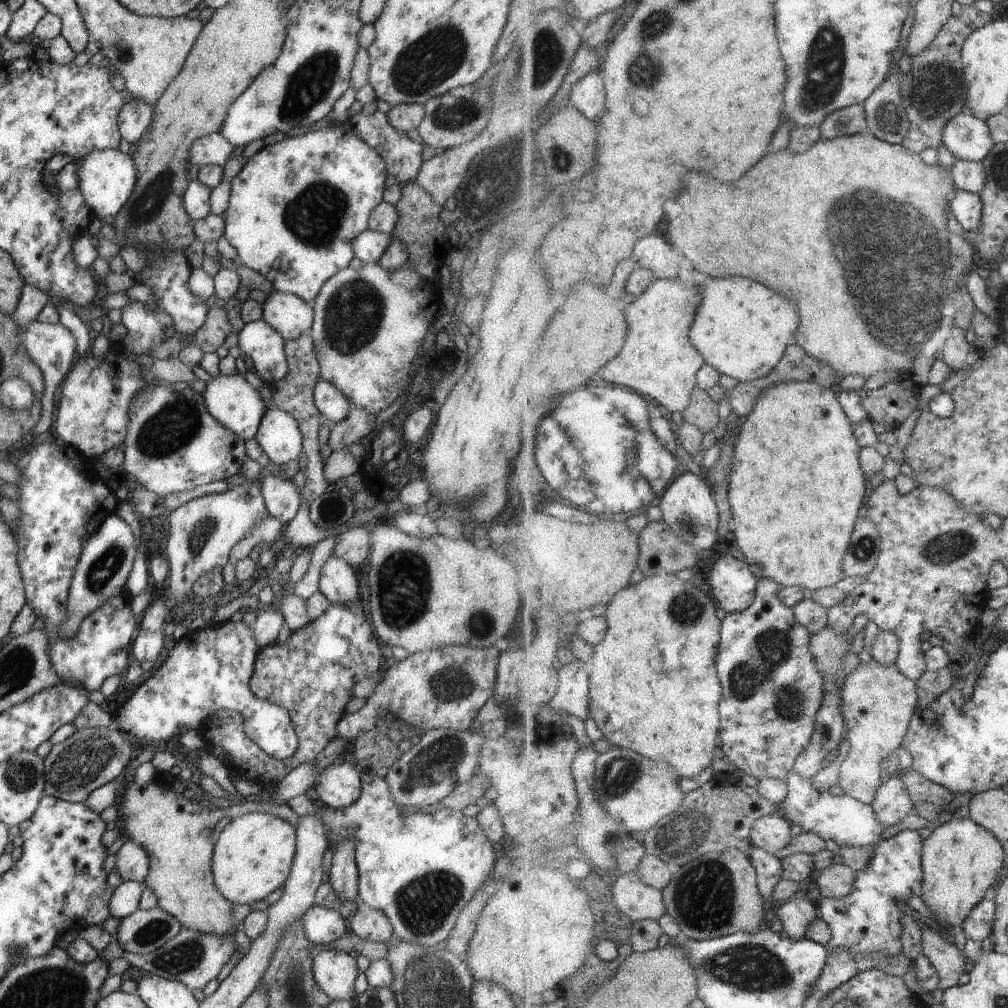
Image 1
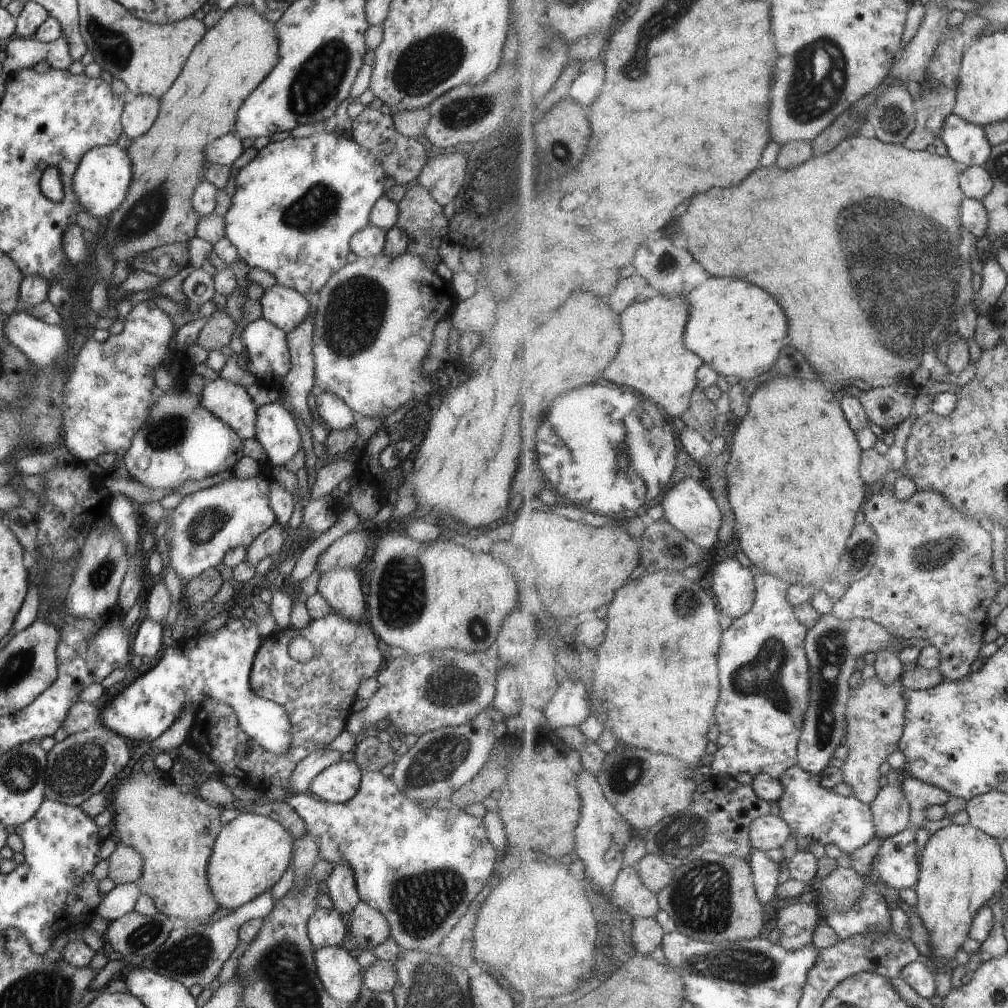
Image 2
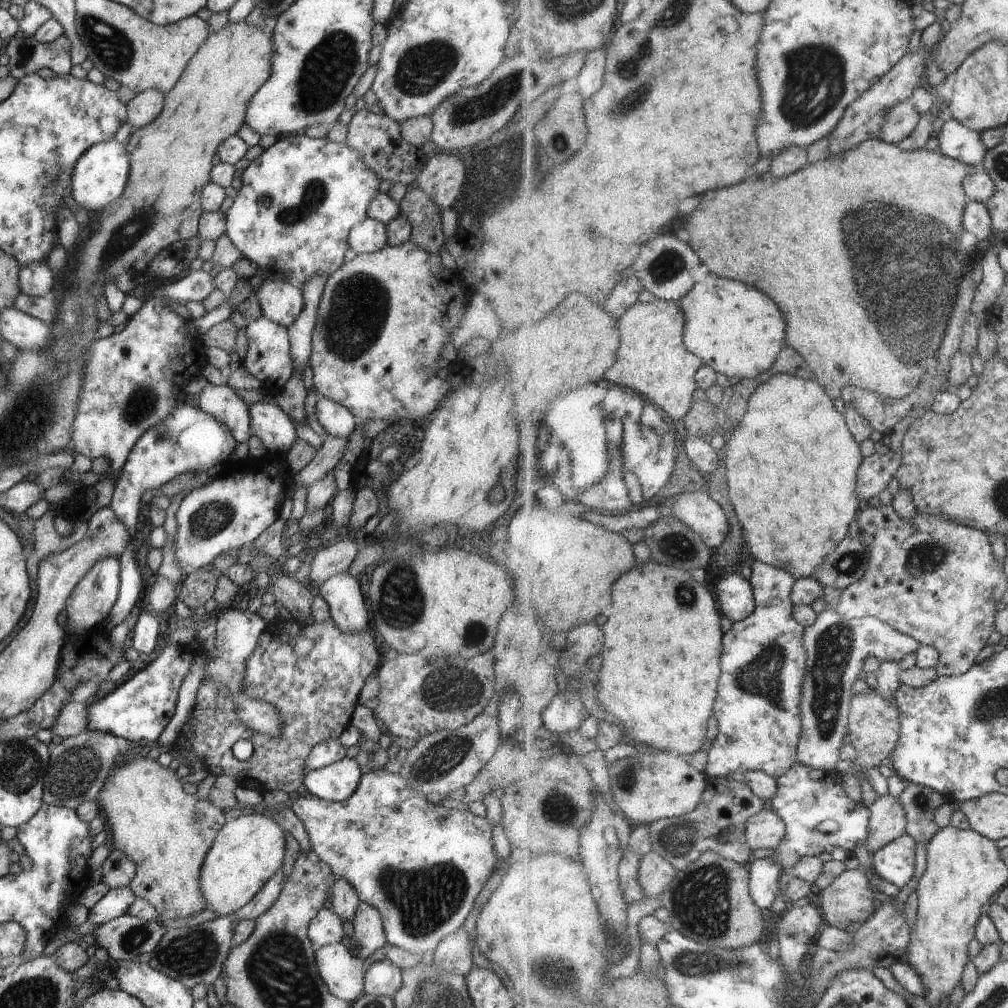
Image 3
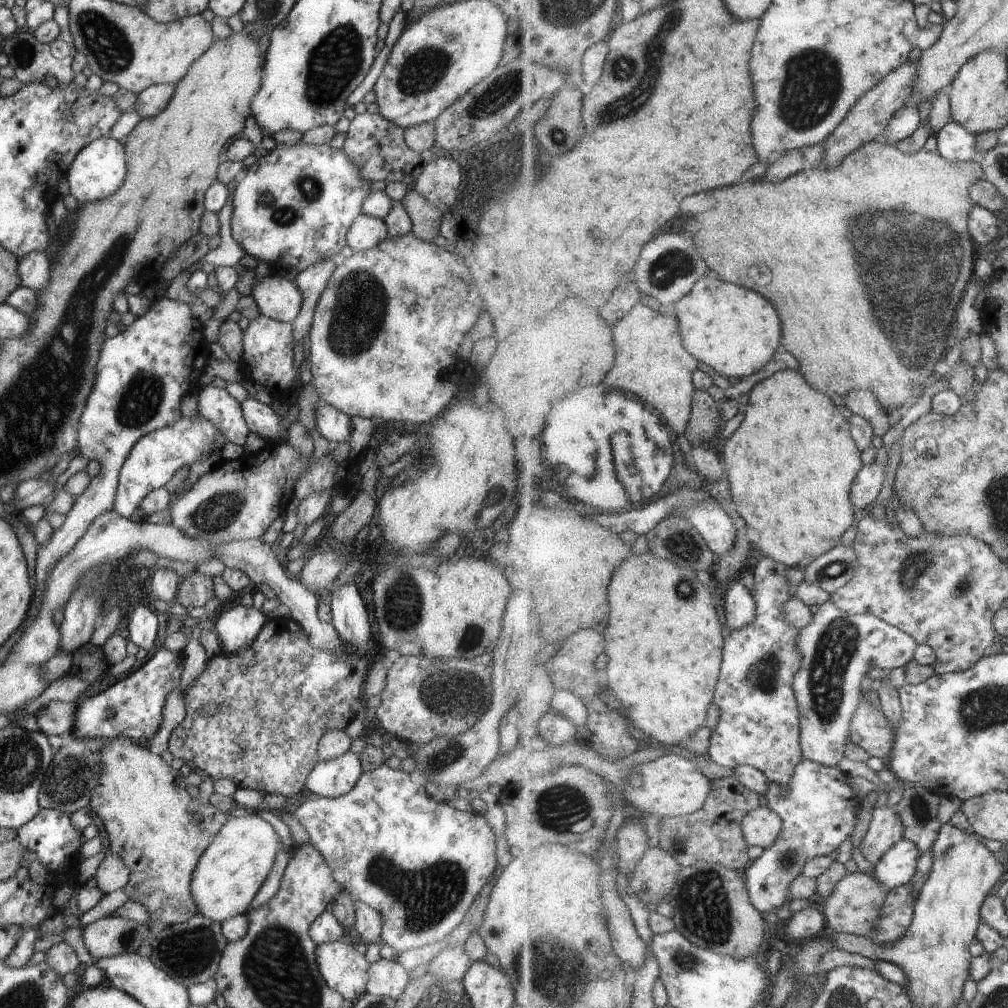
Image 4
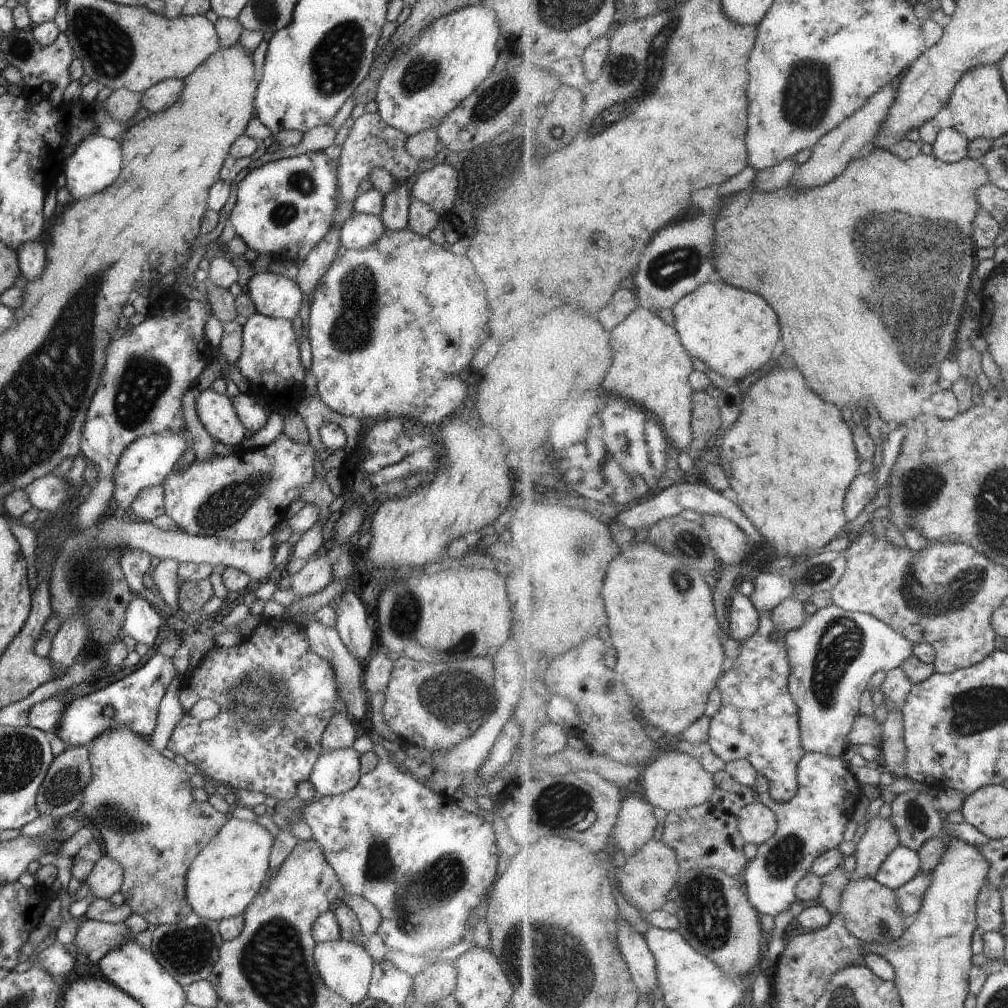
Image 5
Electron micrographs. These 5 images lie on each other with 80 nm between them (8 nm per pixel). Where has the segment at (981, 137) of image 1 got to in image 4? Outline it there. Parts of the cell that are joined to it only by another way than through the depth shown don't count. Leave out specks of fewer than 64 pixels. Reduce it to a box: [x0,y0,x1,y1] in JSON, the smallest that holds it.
[935,121,981,162]

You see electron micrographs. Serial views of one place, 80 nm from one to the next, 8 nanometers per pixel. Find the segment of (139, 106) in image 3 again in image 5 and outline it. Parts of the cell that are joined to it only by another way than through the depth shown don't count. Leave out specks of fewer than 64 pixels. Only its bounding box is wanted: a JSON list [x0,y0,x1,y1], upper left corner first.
[140,79,182,114]

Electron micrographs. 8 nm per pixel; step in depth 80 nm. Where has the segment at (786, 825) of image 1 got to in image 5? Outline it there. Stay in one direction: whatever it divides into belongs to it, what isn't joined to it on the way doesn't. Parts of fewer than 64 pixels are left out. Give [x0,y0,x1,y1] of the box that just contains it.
[739,800,777,846]

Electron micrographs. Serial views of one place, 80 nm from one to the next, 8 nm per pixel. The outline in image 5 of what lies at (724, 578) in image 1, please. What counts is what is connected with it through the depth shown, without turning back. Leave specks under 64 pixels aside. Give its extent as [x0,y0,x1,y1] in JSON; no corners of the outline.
[726,592,761,643]

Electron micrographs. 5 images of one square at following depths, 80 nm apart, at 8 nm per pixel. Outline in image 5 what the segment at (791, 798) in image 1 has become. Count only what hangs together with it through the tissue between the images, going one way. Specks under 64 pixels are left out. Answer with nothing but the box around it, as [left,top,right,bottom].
[742,752,864,916]

